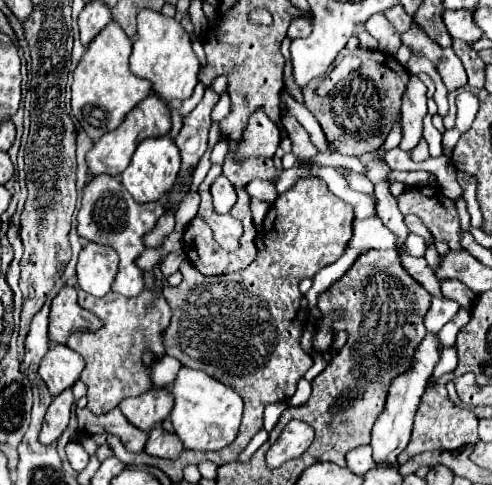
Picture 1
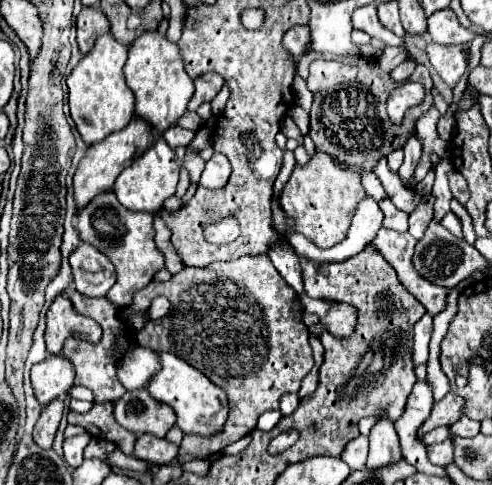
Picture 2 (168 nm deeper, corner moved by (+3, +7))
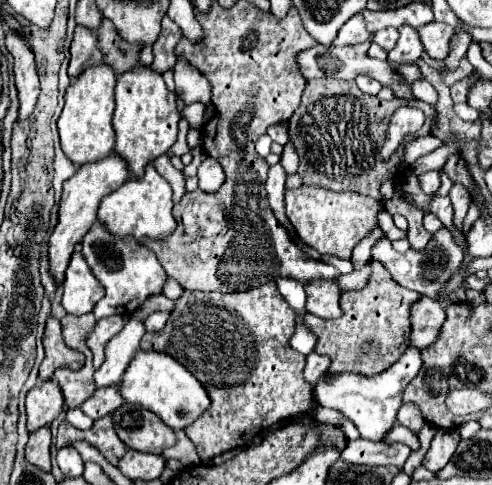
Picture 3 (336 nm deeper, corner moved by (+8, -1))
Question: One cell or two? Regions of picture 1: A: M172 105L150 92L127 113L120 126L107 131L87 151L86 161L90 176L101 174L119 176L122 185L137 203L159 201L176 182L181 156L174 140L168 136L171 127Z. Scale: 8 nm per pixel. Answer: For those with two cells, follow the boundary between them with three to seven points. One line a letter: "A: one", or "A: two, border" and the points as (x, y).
A: two, border (167, 134), (144, 138), (131, 154), (127, 166), (118, 175)

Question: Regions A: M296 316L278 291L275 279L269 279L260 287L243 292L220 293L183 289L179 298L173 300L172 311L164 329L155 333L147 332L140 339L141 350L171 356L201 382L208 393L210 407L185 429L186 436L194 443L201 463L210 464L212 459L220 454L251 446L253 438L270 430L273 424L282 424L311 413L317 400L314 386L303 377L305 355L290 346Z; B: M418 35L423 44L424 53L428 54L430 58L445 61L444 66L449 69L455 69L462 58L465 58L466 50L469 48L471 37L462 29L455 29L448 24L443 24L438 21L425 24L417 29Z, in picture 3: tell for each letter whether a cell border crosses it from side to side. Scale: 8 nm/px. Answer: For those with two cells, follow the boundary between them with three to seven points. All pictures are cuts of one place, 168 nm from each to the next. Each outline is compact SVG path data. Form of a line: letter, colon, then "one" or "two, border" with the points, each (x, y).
A: one
B: two, border (456, 30), (451, 42), (452, 48), (445, 57), (445, 60)

